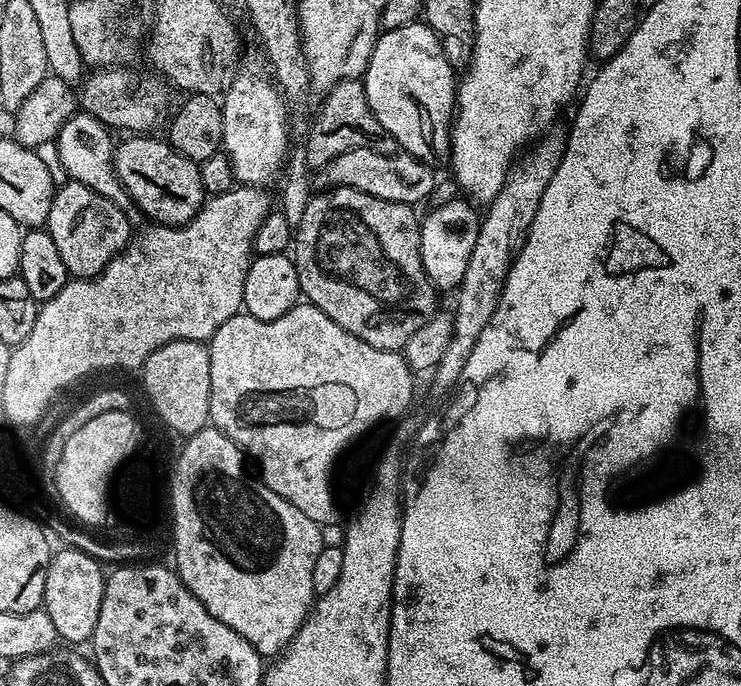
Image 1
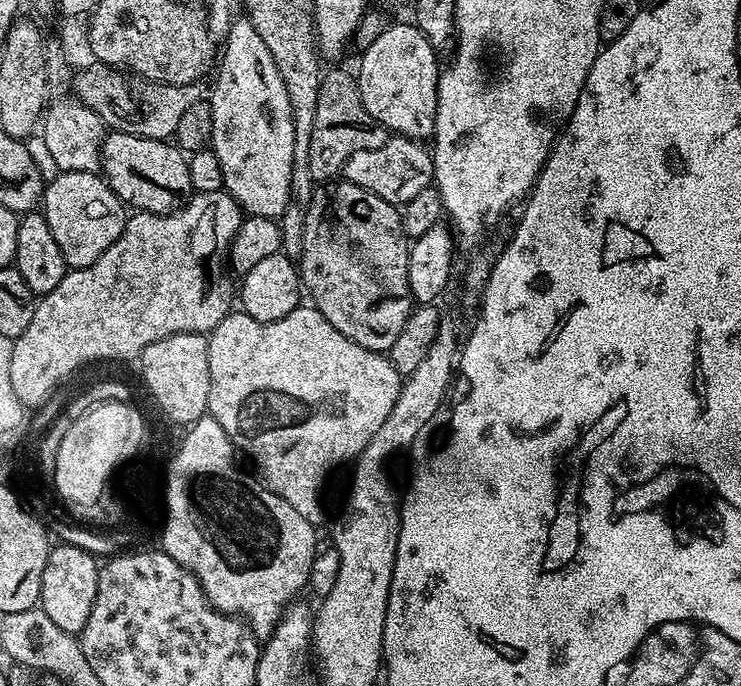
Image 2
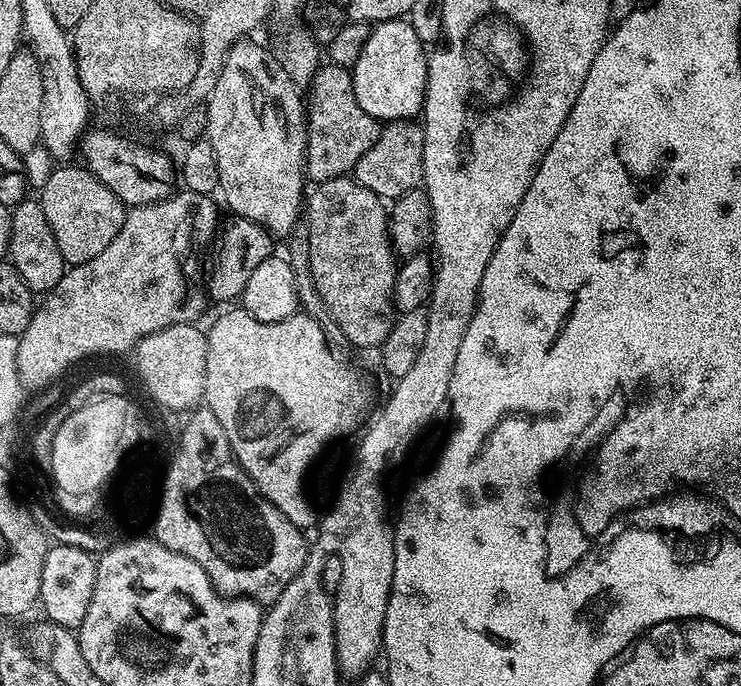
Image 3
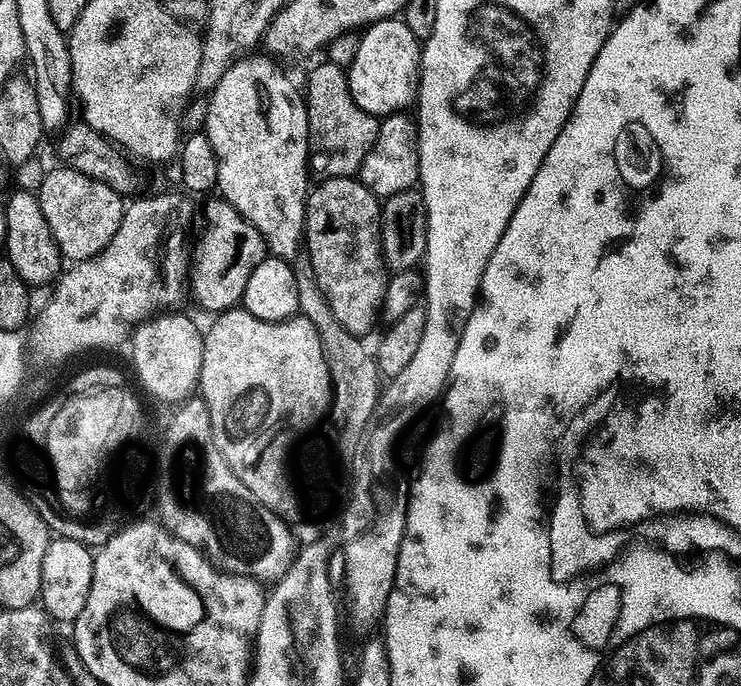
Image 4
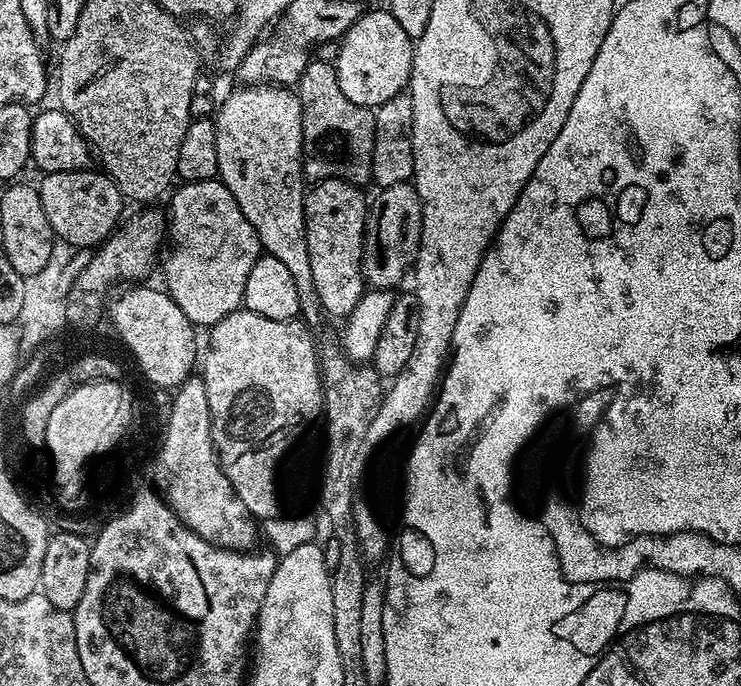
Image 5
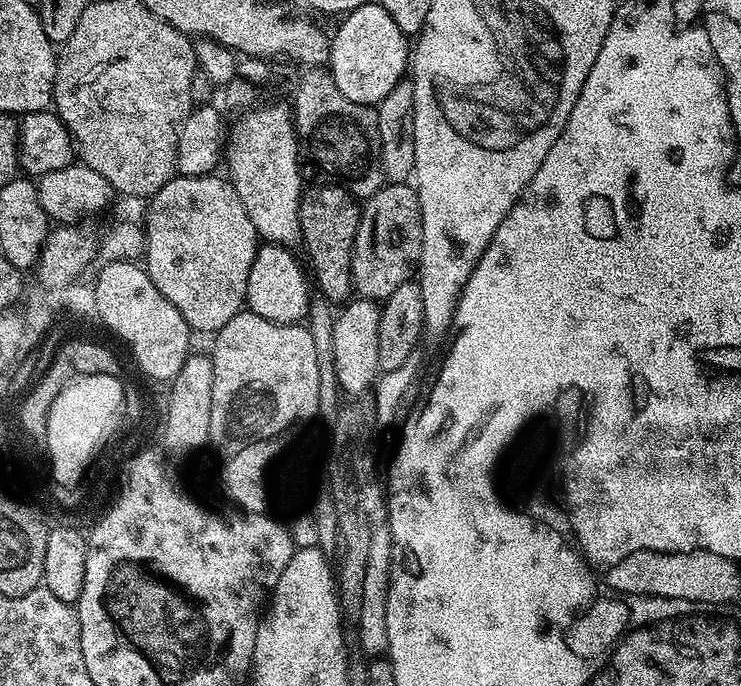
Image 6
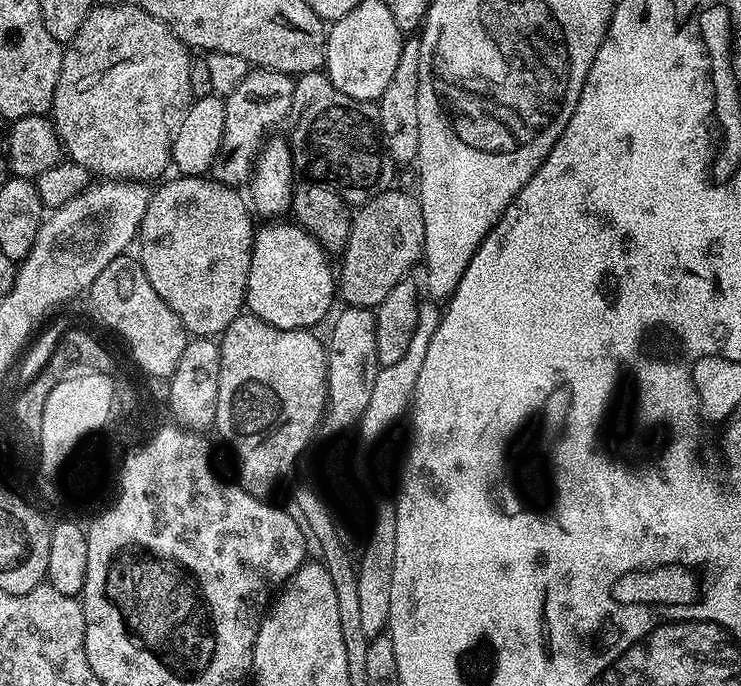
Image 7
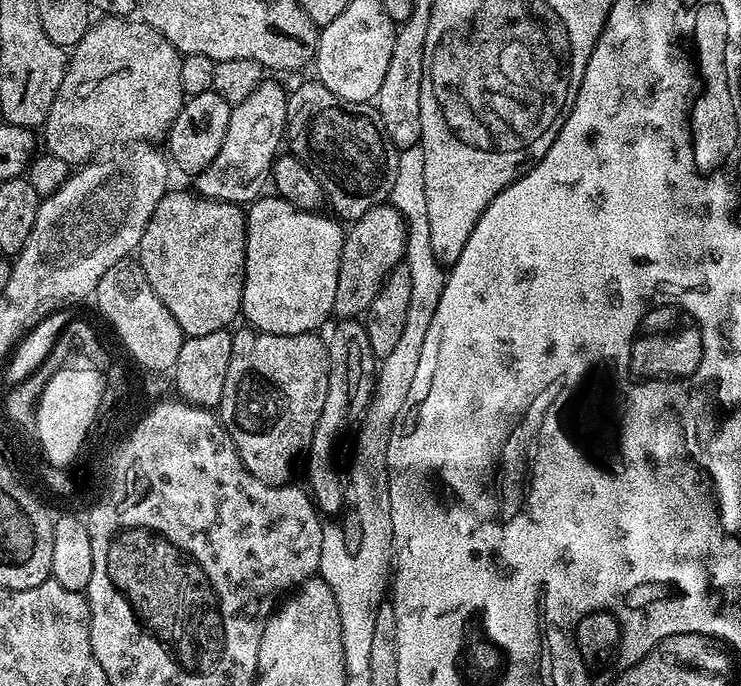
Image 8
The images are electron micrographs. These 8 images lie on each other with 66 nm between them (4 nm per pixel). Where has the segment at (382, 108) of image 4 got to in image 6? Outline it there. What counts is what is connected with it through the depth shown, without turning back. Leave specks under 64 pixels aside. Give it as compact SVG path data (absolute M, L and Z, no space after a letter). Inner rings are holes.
M366 2L358 6L354 11L347 13L339 24L340 29L336 33L332 32L330 36L331 52L328 64L334 82L338 90L342 90L346 98L350 98L350 102L379 105L380 100L386 98L386 94L390 94L390 90L394 90L394 86L398 86L400 80L405 79L406 69L410 64L409 37L405 36L402 30L398 30L398 22L394 22L394 18L386 14L386 10L379 2Z

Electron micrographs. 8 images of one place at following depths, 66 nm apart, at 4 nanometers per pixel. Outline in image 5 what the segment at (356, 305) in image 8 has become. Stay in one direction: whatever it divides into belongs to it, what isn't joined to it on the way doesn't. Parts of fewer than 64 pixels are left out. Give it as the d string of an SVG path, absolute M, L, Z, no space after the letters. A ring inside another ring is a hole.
M410 182L383 188L378 194L366 214L362 266L365 283L369 287L390 290L415 265L420 251L424 209L415 185Z

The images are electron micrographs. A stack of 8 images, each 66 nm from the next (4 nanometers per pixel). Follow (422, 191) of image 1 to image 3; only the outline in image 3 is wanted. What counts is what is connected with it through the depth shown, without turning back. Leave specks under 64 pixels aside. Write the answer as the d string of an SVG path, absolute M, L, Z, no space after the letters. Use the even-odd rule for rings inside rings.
M393 120L380 129L378 142L358 158L354 179L385 202L395 202L424 183L424 129L419 123Z

